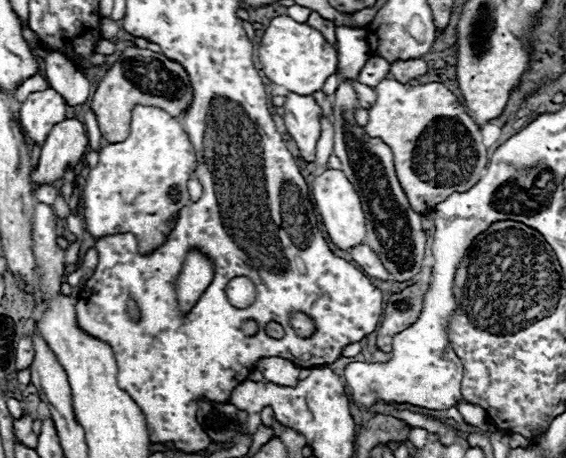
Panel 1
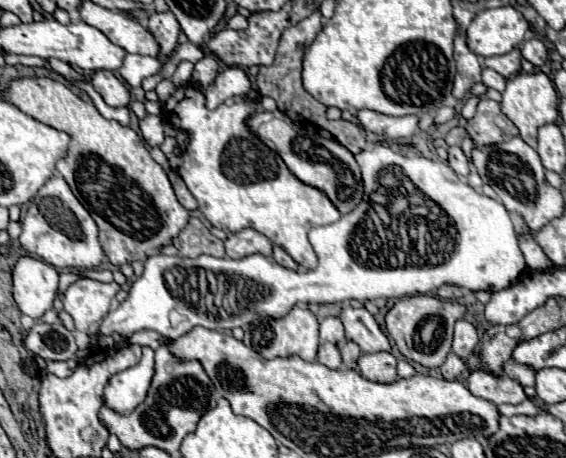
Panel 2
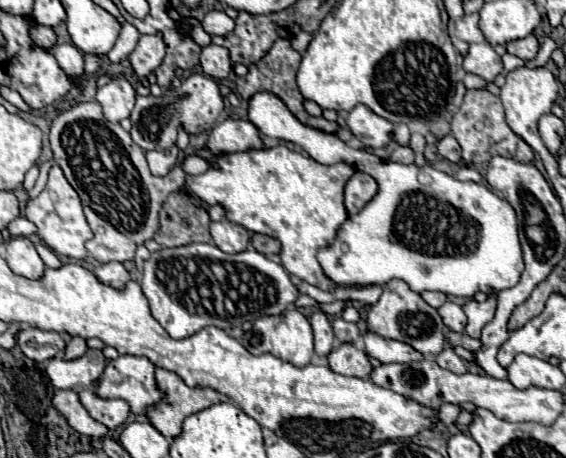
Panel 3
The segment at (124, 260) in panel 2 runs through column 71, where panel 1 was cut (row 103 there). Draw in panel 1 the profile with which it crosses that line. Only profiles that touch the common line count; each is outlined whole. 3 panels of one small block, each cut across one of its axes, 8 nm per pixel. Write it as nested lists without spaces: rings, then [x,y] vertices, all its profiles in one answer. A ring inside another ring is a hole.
[[[132,46],[122,52],[120,60],[102,78],[98,90],[90,100],[90,110],[96,114],[102,138],[108,142],[122,142],[130,132],[130,116],[136,104],[158,106],[174,118],[180,118],[190,100],[192,92],[188,76],[180,64],[168,60],[164,54],[154,54],[150,50]]]

